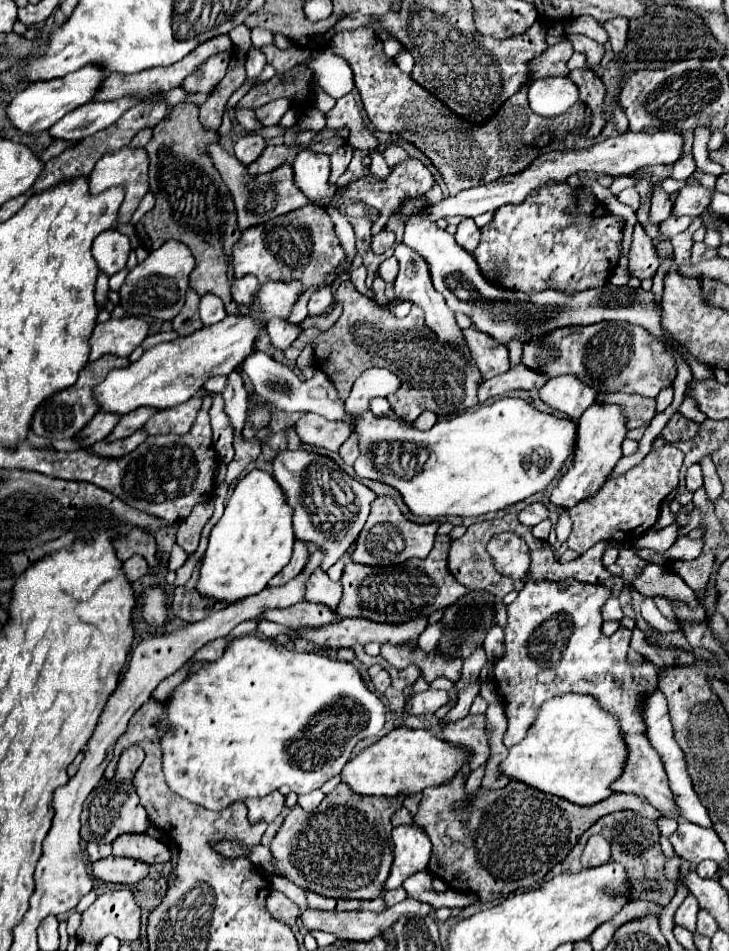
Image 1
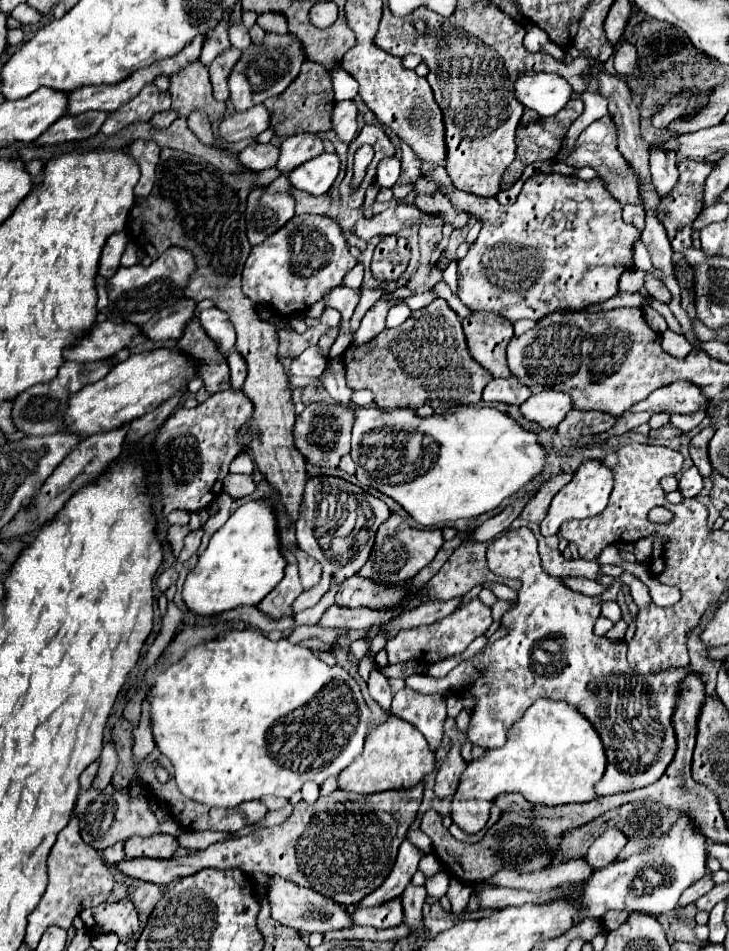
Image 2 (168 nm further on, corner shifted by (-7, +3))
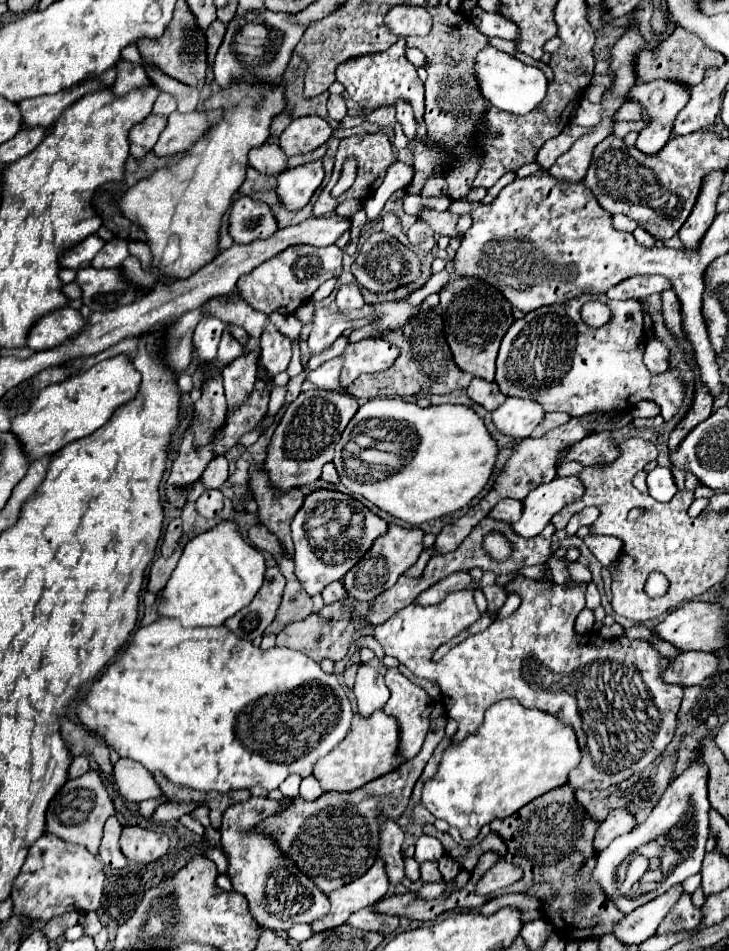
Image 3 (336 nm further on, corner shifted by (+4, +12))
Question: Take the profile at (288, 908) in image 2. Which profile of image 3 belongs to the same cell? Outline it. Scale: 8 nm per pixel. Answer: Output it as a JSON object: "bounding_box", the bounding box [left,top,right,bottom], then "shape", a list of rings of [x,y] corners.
{"bounding_box":[220,798,330,932],"shape":[[[250,798],[248,802],[234,804],[224,812],[220,834],[222,850],[230,858],[228,874],[232,878],[234,890],[248,898],[250,912],[258,924],[280,932],[290,930],[294,924],[312,924],[314,920],[326,916],[326,912],[330,910],[330,900],[320,894],[320,890],[304,872],[300,872],[286,856],[282,856],[282,852],[278,852],[268,836],[252,832],[256,824],[276,812],[278,802],[270,798]]]}

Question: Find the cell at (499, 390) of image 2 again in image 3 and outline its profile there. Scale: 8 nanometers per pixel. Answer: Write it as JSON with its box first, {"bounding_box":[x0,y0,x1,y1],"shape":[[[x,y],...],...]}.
{"bounding_box":[466,378,506,410],"shape":[[[472,378],[466,392],[474,402],[484,406],[486,410],[496,410],[506,400],[506,394],[502,394],[496,382],[486,382],[482,378]]]}

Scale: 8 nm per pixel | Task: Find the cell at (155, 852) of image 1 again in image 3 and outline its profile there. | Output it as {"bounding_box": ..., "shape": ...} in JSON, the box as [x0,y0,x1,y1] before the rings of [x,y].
{"bounding_box":[120,826,170,864],"shape":[[[124,826],[120,836],[120,848],[124,856],[134,864],[148,864],[160,860],[170,850],[170,840],[166,834],[160,834],[142,826]]]}

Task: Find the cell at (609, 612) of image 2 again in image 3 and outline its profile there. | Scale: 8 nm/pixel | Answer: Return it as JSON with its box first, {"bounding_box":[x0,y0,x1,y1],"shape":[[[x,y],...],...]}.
{"bounding_box":[586,582,600,610],"shape":[[[590,582],[590,584],[588,584],[588,590],[586,590],[586,608],[594,610],[594,608],[598,608],[598,606],[600,606],[600,592],[598,592],[596,584]]]}

